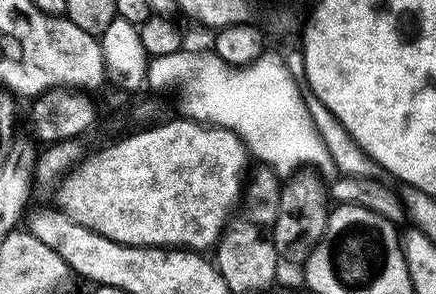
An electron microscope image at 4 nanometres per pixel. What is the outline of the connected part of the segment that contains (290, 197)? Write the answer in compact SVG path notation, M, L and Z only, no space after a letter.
M301 167L280 186L280 202L276 222L271 227L276 252L286 261L307 261L312 248L322 239L330 212L330 189L315 168Z

